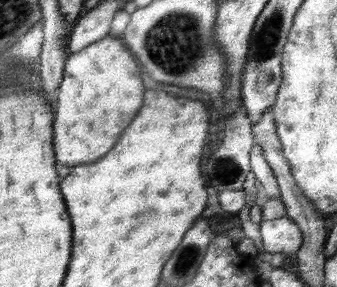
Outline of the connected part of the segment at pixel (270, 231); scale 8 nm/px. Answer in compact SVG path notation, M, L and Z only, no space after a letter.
M286 216L260 223L260 240L271 253L294 256L303 246L303 232L299 225Z

